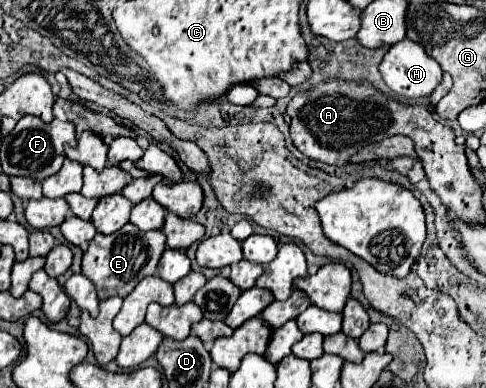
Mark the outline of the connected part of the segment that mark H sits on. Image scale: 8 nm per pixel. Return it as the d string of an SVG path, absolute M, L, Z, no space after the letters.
M402 39L400 43L396 43L388 49L388 53L384 55L384 59L380 63L380 73L382 73L384 83L396 95L400 95L404 99L430 97L436 91L436 87L442 83L442 75L444 75L440 63L436 63L436 59L432 59L420 43L412 43L410 39Z

